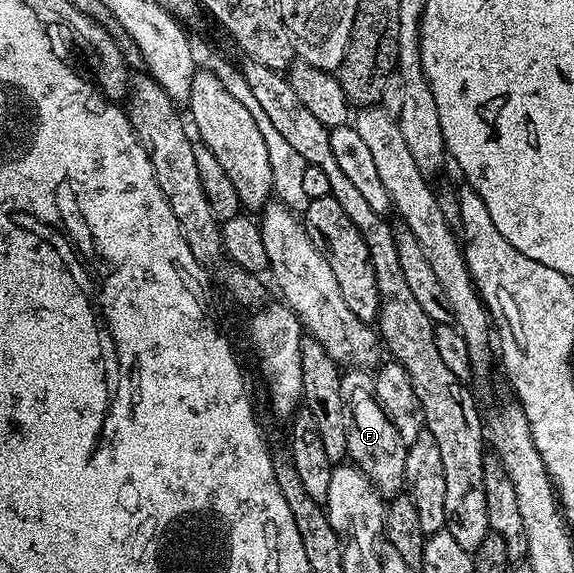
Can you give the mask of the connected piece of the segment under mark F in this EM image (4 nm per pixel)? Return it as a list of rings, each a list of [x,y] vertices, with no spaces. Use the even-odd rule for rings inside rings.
[[[349,368],[341,375],[339,396],[343,400],[343,428],[347,428],[347,458],[371,480],[381,497],[388,500],[405,490],[407,444],[387,420],[375,396],[374,375],[365,368]]]

